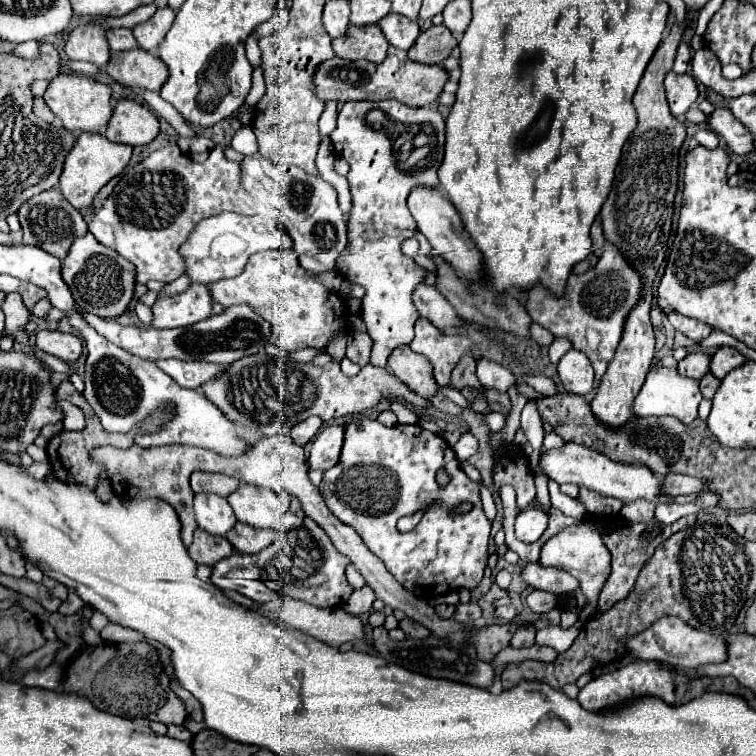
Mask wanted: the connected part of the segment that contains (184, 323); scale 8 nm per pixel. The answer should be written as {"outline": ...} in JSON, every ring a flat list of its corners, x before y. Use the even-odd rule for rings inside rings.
{"outline":[[192,283,190,289,186,289,184,293,156,301,152,311,152,327,156,329,188,327,212,315,212,295,206,285]]}

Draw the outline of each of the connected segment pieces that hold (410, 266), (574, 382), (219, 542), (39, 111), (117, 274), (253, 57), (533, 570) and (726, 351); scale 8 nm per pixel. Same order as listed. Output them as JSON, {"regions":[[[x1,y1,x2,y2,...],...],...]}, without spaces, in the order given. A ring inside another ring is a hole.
{"regions":[[[386,99,344,103,338,113,338,125,330,135,334,151,350,163,348,183,352,193,352,209,348,215,348,247,338,257,336,269,338,273,344,273,346,279,352,279,352,283,366,289,366,297,362,299,362,319,368,327,368,335,374,341,370,363,376,367,386,369,390,353,400,345,408,345,414,337,414,323,418,319,418,311,412,303,412,291,420,283,424,283,426,269,416,265,412,257,406,257,400,251,400,245,416,233,416,223,408,211,406,199,414,187,438,187,438,169,444,157,444,131,446,121,438,113,438,109,408,107,394,99],[372,111,380,111,384,119,370,121]],[[570,349,558,363,558,375,568,393,576,393,576,395,592,393,594,369,582,351]],[[196,529,194,541,188,547,188,553,198,565,212,567,214,563,230,557,234,553,234,547,228,543,226,537,214,537,202,529]],[[34,99,34,113,36,113,36,117,40,117,48,123,52,123,52,119,54,119,54,113,48,109,44,99]],[[86,233,72,243,70,253,62,261,62,277,80,309,98,317,118,317,126,311,132,299,136,285,136,267,114,249,100,245,92,233]],[[250,35,246,39,246,55,248,55,248,61,258,67,260,65,260,49,258,49,258,37,256,35]],[[528,563,522,571,522,579,534,589,550,591,556,595,572,593,578,589,578,581,570,573,556,567,542,567,538,563]],[[720,347,718,353,712,357,710,371,714,373,714,377,724,379,726,373,730,373,732,369,736,369,736,367,740,367,744,363,746,363,746,357,740,355,736,349,732,349,732,347]]]}

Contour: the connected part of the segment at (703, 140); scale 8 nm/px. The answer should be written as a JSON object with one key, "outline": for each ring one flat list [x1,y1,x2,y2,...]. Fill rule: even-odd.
{"outline":[[707,129,698,131,694,138,699,143,699,145,704,146,707,149,715,149,719,144,717,135]]}

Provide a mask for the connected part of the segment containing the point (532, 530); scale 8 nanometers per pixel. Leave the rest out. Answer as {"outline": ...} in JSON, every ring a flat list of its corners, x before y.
{"outline":[[524,509,516,517,516,537,524,543,536,541,548,527,548,513,544,509]]}

